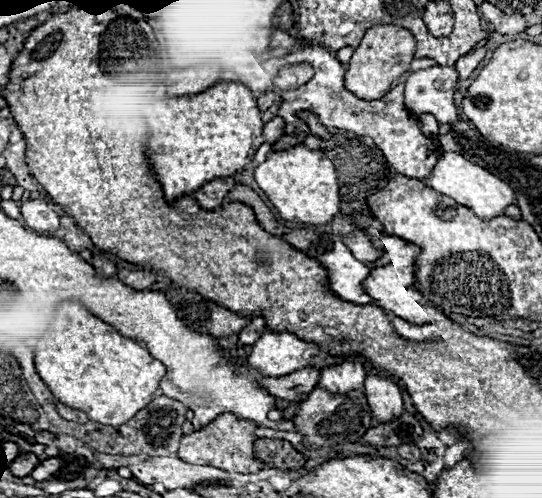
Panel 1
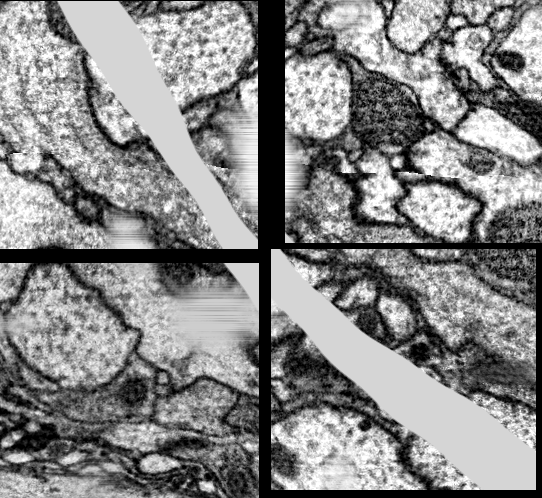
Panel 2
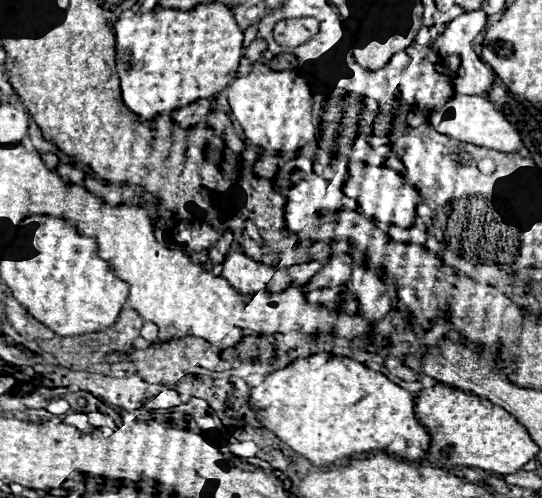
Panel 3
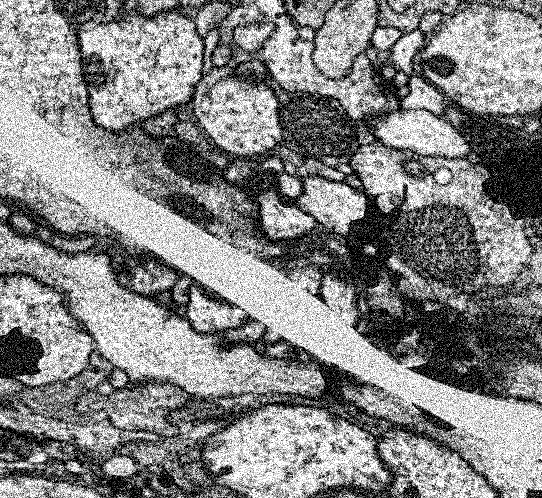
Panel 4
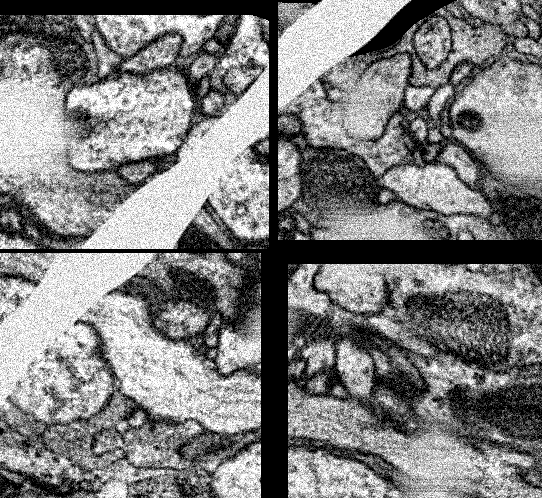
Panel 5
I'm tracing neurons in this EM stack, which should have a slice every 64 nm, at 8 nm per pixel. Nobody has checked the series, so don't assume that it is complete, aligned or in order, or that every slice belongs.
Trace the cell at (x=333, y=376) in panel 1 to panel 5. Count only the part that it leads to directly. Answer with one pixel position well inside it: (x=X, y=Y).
(x=321, y=354)

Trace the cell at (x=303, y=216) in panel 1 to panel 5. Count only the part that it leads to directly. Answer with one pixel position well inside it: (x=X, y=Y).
(x=237, y=173)

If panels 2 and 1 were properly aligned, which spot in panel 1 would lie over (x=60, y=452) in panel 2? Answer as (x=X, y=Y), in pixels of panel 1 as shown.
(x=91, y=482)

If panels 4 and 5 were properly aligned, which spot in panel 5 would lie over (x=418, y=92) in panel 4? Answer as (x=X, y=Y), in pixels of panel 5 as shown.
(x=445, y=152)

